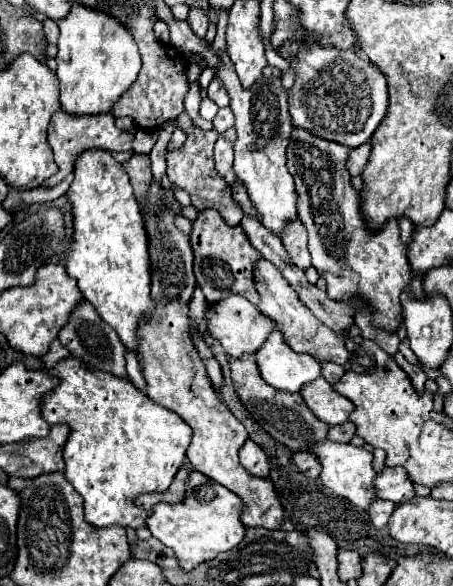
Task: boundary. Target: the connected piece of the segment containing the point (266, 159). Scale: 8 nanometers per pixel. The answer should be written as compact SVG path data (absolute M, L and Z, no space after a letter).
M220 52L220 66L216 78L230 94L230 108L236 116L236 142L234 142L234 172L248 190L250 200L262 214L262 224L268 230L282 232L286 220L296 216L296 190L294 180L286 168L286 148L292 132L288 112L288 90L280 78L260 78L250 88L244 88L234 72L234 66L224 52Z

